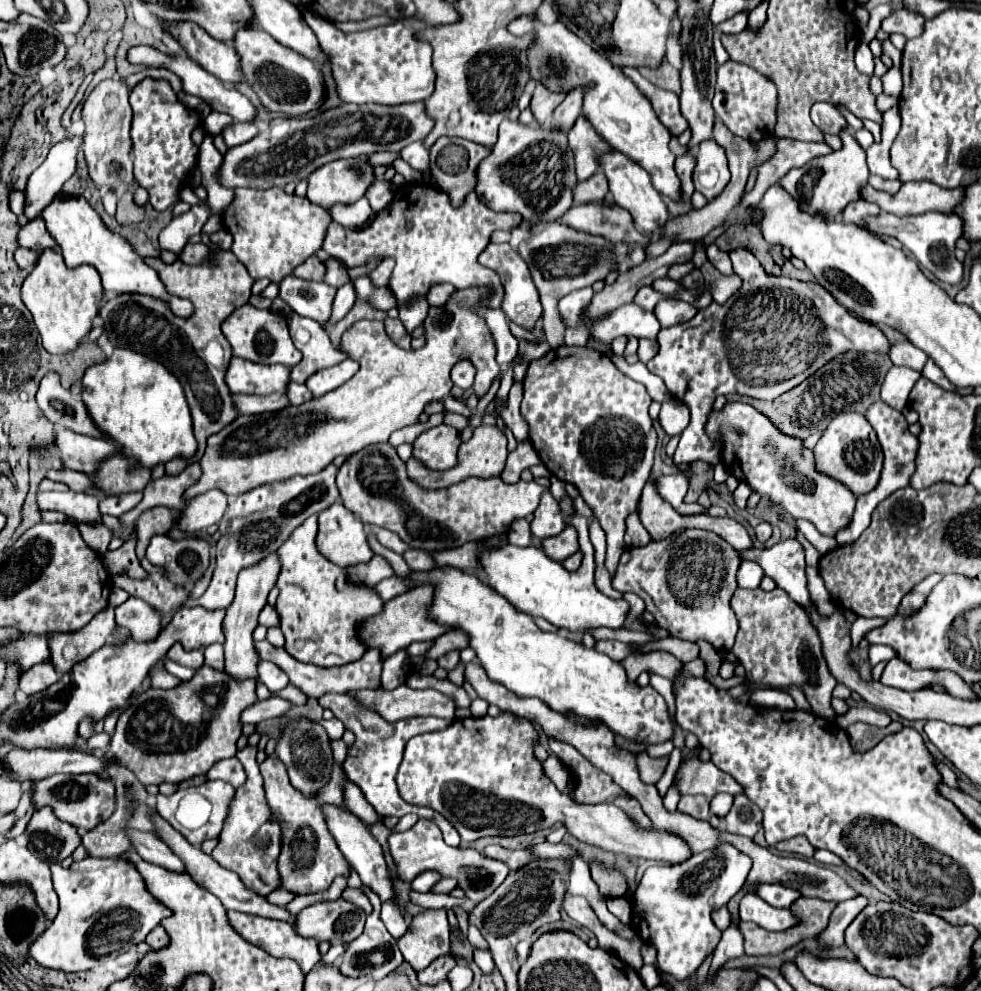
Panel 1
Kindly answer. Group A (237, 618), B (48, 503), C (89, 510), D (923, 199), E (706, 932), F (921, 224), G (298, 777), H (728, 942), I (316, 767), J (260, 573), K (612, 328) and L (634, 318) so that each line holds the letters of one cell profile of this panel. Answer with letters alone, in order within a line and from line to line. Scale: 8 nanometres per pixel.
A J
B C
D
E
F
G I
H
K L

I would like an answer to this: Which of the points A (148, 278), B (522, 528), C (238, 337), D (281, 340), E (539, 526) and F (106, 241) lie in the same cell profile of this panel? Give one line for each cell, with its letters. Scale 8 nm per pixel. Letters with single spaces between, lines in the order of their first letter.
A F
B
C D
E

